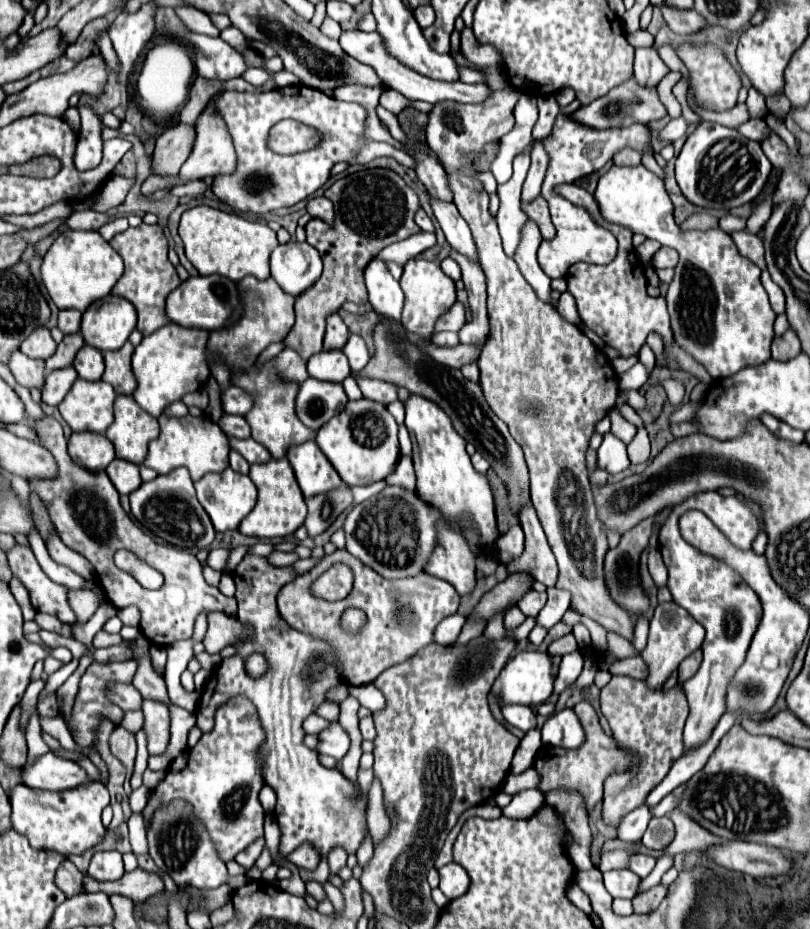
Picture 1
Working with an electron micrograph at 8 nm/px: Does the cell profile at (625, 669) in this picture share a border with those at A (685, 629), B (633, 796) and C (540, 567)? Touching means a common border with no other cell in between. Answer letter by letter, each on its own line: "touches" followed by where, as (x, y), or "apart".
A: touches (644, 664)
B: touches (629, 677)
C: apart

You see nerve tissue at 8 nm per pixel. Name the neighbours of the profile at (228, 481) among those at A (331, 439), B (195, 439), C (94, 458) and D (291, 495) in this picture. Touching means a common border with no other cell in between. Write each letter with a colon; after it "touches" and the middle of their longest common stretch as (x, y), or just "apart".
A: apart
B: touches (211, 472)
C: apart
D: touches (255, 502)

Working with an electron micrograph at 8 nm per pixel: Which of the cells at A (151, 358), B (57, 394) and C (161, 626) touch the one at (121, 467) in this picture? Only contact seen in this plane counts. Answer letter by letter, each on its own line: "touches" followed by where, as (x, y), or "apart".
A: apart
B: apart
C: touches (111, 482)

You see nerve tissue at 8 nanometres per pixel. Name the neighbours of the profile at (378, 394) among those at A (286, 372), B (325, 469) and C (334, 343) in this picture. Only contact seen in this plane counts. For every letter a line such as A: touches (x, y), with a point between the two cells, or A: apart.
A: apart
B: apart
C: apart

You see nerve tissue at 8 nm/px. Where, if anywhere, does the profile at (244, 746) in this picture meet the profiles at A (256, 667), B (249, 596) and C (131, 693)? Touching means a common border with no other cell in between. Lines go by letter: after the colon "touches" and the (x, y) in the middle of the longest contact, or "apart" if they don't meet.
A: apart
B: touches (260, 724)
C: apart

